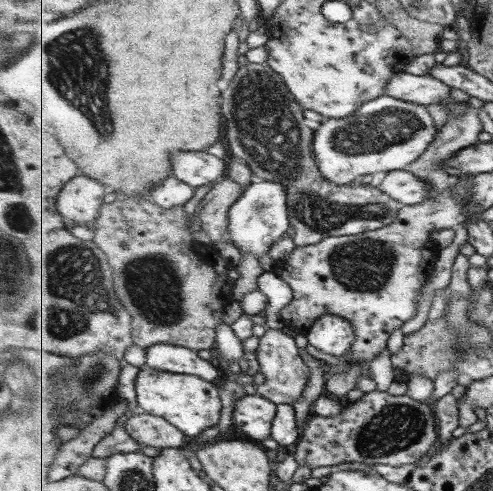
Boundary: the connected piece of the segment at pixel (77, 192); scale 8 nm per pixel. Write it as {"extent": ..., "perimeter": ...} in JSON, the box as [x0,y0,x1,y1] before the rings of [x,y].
{"extent":[57,172,107,229],"perimeter":[[[83,172],[72,178],[62,188],[57,202],[59,212],[64,216],[68,226],[75,229],[95,220],[100,215],[107,191],[104,183]]]}

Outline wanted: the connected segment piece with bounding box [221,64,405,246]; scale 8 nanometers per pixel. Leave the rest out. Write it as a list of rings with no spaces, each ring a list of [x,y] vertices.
[[[247,64],[239,69],[232,81],[222,92],[224,100],[221,105],[230,150],[233,155],[241,157],[264,182],[275,181],[286,186],[290,221],[295,231],[292,240],[297,246],[315,244],[329,236],[359,235],[392,224],[405,204],[391,198],[378,186],[360,182],[341,186],[322,176],[314,157],[314,130],[305,124],[302,104],[295,99],[275,69],[269,64]]]

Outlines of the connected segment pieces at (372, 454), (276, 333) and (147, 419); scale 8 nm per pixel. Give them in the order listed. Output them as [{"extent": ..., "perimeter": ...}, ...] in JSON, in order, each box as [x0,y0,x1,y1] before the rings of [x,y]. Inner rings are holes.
[{"extent":[297,391,440,470],"perimeter":[[[390,391],[363,395],[349,404],[339,416],[314,415],[297,443],[297,463],[310,470],[347,462],[365,465],[403,467],[417,463],[440,442],[439,420],[434,407],[412,396],[391,396]]]},{"extent":[255,328,311,404],"perimeter":[[[267,328],[265,334],[258,340],[257,356],[264,375],[264,381],[255,386],[256,394],[267,398],[275,404],[294,404],[304,398],[304,392],[309,382],[311,369],[301,358],[300,350],[295,344],[295,338],[281,329]]]},{"extent":[123,411,187,449],"perimeter":[[[139,411],[123,422],[127,433],[145,447],[160,449],[181,448],[187,436],[169,420]]]}]

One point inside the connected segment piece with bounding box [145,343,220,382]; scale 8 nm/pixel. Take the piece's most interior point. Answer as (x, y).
(180, 359)

